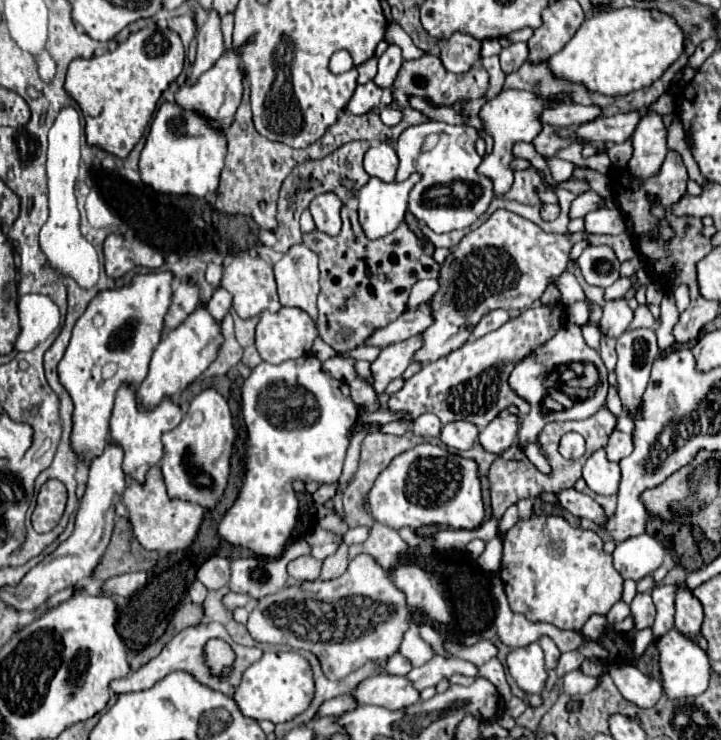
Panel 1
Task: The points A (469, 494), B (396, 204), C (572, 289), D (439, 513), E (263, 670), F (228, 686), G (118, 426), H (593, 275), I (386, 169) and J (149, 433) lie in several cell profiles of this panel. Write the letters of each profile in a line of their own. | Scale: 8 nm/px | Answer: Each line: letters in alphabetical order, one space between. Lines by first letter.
A D
B
C
E
F
G J
H
I

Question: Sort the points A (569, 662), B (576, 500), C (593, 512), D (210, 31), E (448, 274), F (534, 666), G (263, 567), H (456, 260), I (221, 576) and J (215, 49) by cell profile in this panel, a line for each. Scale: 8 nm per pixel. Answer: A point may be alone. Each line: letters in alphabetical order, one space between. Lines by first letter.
A
B C
D J
E H
F
G
I

